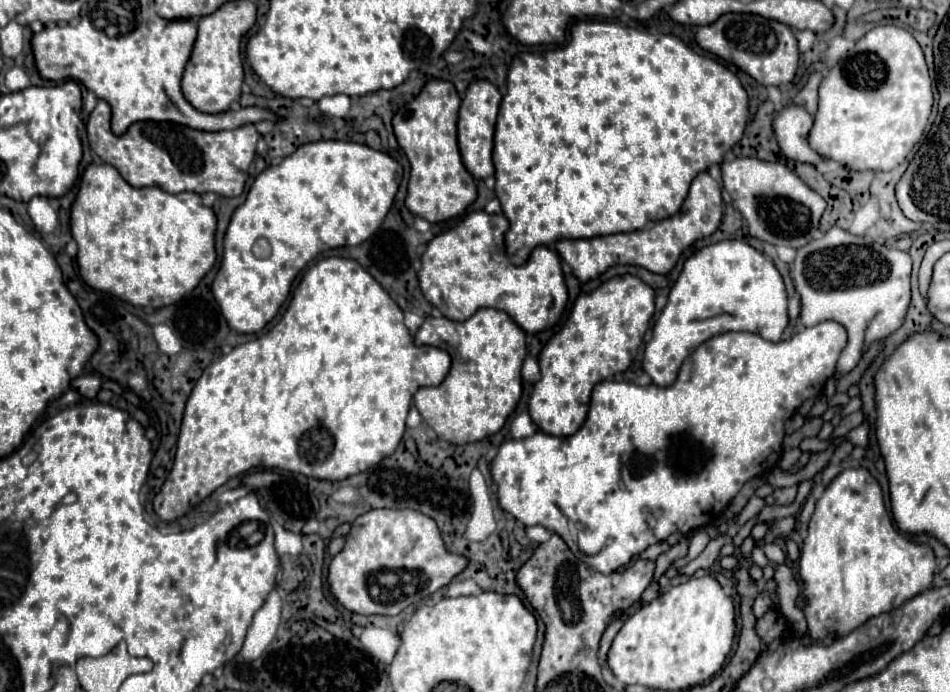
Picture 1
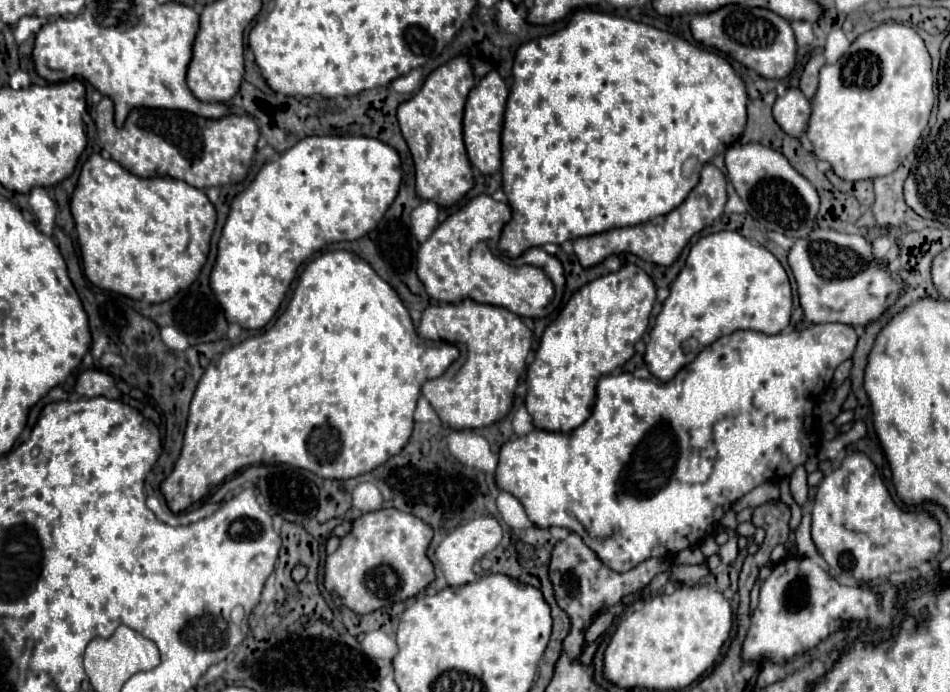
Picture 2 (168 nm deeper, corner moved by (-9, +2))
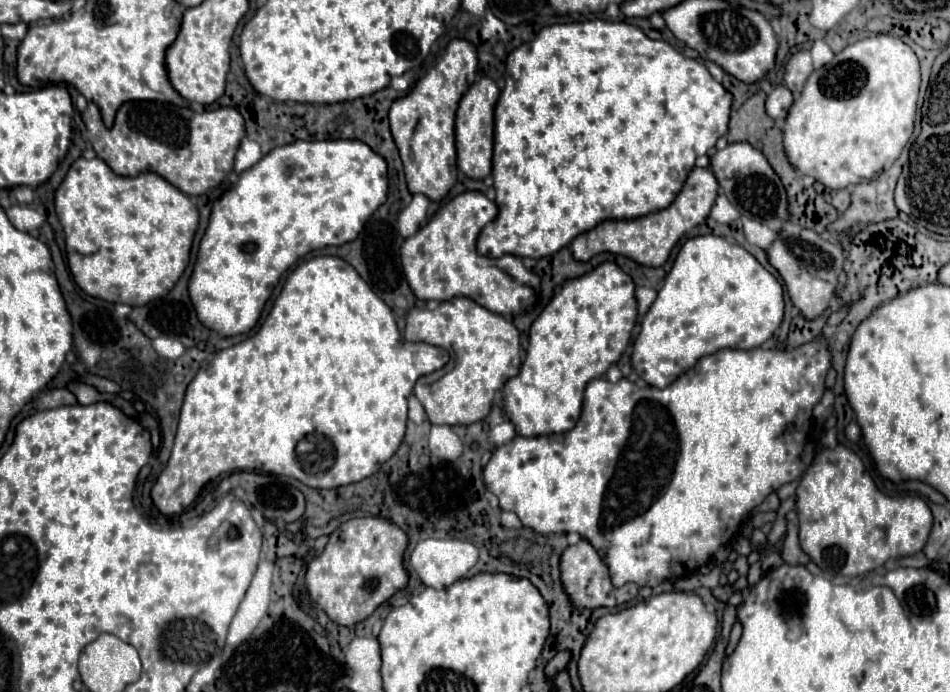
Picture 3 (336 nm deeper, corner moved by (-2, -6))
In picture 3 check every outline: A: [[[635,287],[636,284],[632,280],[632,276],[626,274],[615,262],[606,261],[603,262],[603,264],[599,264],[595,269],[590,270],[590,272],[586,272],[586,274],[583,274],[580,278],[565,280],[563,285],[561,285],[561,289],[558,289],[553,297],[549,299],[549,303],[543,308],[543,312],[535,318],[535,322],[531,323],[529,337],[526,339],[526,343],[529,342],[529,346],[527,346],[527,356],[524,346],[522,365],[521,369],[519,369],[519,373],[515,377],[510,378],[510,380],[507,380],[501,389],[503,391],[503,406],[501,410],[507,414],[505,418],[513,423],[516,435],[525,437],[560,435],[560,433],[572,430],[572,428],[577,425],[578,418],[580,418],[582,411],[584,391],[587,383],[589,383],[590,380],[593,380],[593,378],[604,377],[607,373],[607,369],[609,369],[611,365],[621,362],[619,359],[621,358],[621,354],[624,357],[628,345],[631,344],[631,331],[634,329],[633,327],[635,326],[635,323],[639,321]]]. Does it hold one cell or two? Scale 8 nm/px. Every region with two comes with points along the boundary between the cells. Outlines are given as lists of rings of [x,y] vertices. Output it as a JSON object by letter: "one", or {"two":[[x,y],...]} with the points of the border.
{"A":"one"}

